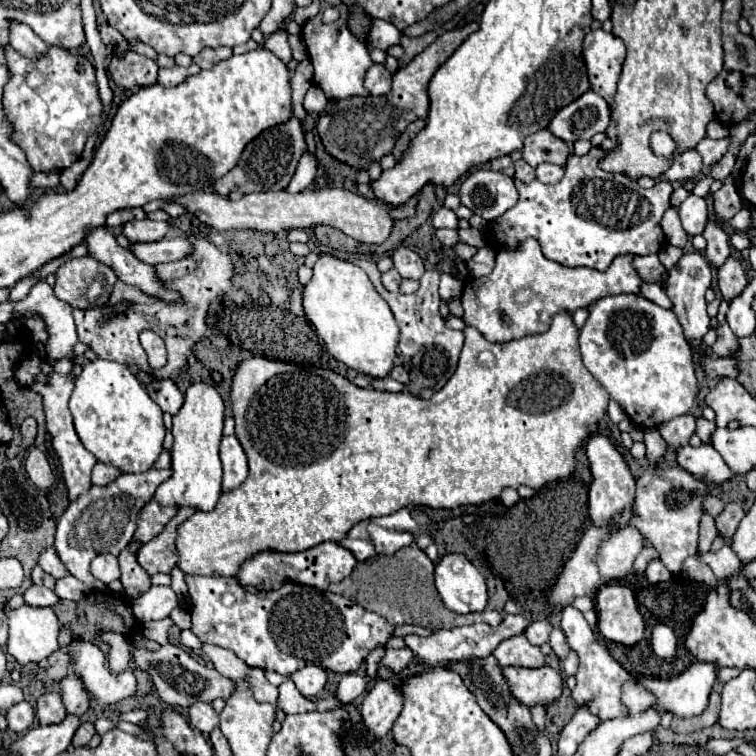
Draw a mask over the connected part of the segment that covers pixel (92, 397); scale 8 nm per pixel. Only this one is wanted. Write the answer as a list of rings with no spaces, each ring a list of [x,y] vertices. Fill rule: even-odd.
[[[104,359],[86,363],[70,397],[70,411],[82,445],[98,461],[112,463],[120,467],[122,473],[148,471],[162,453],[166,433],[162,411],[126,365]]]

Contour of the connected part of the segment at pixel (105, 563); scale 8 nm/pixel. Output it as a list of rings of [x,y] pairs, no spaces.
[[[102,553],[96,555],[92,559],[92,575],[96,579],[100,579],[102,583],[112,583],[114,579],[120,577],[120,567],[118,567],[118,557],[110,555],[110,553]]]

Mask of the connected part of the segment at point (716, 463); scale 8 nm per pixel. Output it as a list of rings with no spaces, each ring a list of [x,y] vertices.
[[[686,445],[676,453],[676,459],[680,467],[684,467],[688,473],[714,485],[722,485],[734,479],[734,473],[728,469],[726,461],[712,445],[700,445],[700,447]]]

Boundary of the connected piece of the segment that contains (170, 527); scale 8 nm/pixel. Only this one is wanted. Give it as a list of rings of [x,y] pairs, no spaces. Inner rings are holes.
[[[186,507],[180,509],[164,527],[164,531],[154,537],[150,543],[146,543],[138,553],[138,563],[150,573],[166,573],[170,575],[172,569],[178,565],[178,553],[176,553],[176,527],[186,521],[194,509]]]

